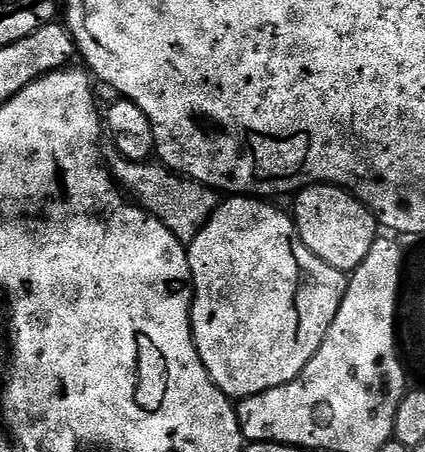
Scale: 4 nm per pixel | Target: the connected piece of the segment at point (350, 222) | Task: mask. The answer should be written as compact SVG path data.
M312 184L303 188L294 197L292 219L304 246L308 246L316 258L328 262L328 266L347 274L357 270L360 262L368 258L368 250L372 250L380 236L380 225L369 208L334 184Z

